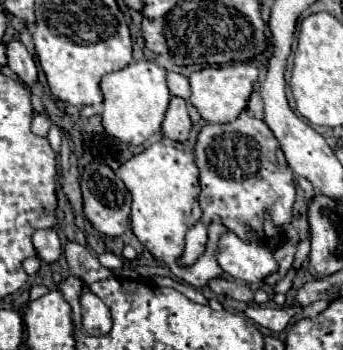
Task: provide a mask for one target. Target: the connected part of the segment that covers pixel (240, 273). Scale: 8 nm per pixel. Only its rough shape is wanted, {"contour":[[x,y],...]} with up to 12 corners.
{"contour":[[221,236],[217,260],[229,276],[263,282],[279,268],[269,246]]}

